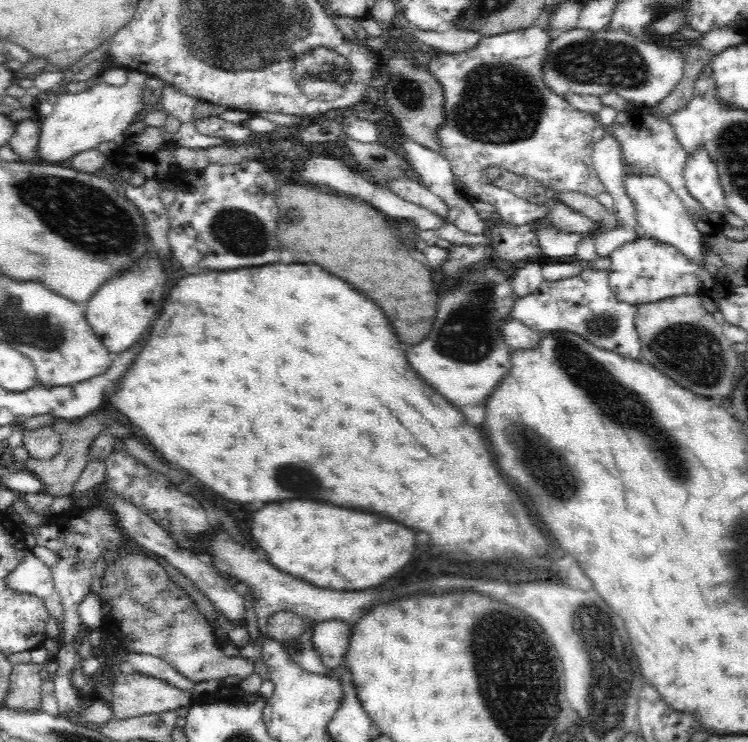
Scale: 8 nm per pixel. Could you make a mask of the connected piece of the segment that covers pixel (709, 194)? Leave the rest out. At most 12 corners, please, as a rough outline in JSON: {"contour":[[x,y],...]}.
{"contour":[[705,150],[688,156],[688,194],[710,214],[722,214],[725,194]]}

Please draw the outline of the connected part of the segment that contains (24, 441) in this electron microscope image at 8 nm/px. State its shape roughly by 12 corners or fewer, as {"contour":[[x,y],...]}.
{"contour":[[53,427],[24,431],[21,447],[34,460],[50,460],[63,439]]}

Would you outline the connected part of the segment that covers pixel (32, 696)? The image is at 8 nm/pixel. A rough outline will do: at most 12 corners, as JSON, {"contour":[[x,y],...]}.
{"contour":[[13,665],[3,703],[40,709],[43,665]]}

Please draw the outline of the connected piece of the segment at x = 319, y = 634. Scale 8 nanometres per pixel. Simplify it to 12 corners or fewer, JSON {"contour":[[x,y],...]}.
{"contour":[[353,623],[311,626],[311,643],[328,670],[342,666]]}

